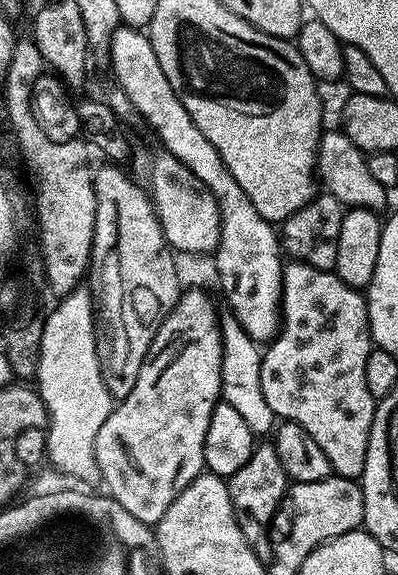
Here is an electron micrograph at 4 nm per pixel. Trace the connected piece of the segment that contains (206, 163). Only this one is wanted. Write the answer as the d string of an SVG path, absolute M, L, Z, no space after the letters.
M120 25L118 30L113 32L111 41L111 52L109 55L109 67L115 73L114 85L123 90L129 98L134 113L144 118L149 125L155 129L159 142L166 153L172 154L189 168L197 180L201 180L205 187L209 188L216 198L217 208L220 212L220 238L219 244L213 251L216 260L217 272L219 273L218 289L223 289L223 298L227 301L226 309L241 324L254 342L260 344L270 343L271 339L279 332L281 325L281 311L283 309L283 267L281 260L281 238L276 227L267 222L257 208L253 208L253 200L245 196L241 184L233 180L233 172L225 168L225 160L221 160L221 152L205 140L201 128L193 124L193 116L185 112L185 104L177 100L177 92L173 92L169 80L165 80L165 72L161 72L161 63L157 61L157 52L153 52L151 39L147 37L142 29L134 26Z

